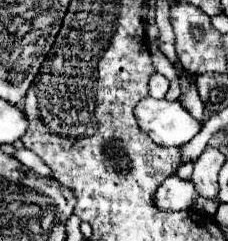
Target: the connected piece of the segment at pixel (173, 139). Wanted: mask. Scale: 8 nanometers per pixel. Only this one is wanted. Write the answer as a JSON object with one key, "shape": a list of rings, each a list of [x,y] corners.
{"shape":[[[144,97],[136,107],[134,107],[134,115],[136,121],[140,125],[142,131],[148,133],[148,137],[156,143],[156,145],[164,145],[164,147],[180,147],[184,143],[188,143],[200,129],[202,129],[202,121],[194,119],[178,101],[170,103],[166,99],[152,99],[152,97]]]}

